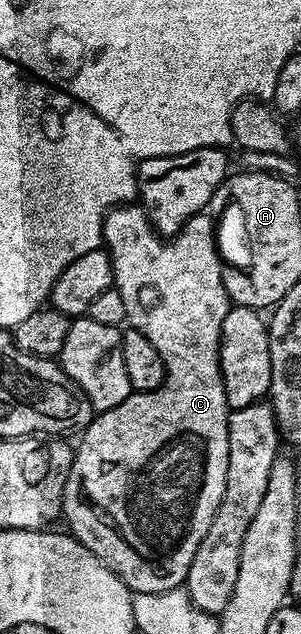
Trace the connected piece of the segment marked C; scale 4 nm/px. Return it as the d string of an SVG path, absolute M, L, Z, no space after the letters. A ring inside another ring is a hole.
M121 204L119 206L113 206L108 211L108 215L104 217L104 240L102 243L103 249L108 251L110 260L112 261L112 277L114 279L114 288L118 292L118 296L122 296L126 307L126 322L129 327L138 332L142 332L142 336L146 336L146 340L150 340L150 344L154 344L154 348L158 348L158 356L162 356L162 364L164 365L164 383L160 385L156 390L150 392L133 392L128 395L126 400L122 400L122 404L118 404L114 408L105 410L97 413L93 417L90 425L79 435L78 441L75 443L74 453L72 456L72 467L68 473L68 479L66 480L66 488L64 489L64 500L62 503L62 518L63 521L68 521L67 529L70 531L73 538L76 538L85 548L92 553L95 558L99 558L104 565L109 566L117 576L126 583L128 589L133 594L141 594L142 592L166 592L167 590L173 590L176 586L184 586L188 577L188 569L190 564L194 560L194 552L198 552L198 544L202 544L202 536L206 536L206 532L210 528L210 524L214 520L214 516L218 512L218 504L222 504L222 492L226 492L226 468L228 467L228 453L230 452L230 440L228 439L228 401L226 400L226 388L224 387L224 381L222 380L222 372L220 371L220 333L222 332L222 320L226 320L230 309L230 299L226 288L224 287L224 281L222 280L222 259L218 249L218 241L216 242L216 234L218 235L217 227L208 219L207 213L201 212L195 214L188 223L179 230L178 233L168 237L157 234L156 230L150 224L150 220L146 216L144 207L139 204Z

